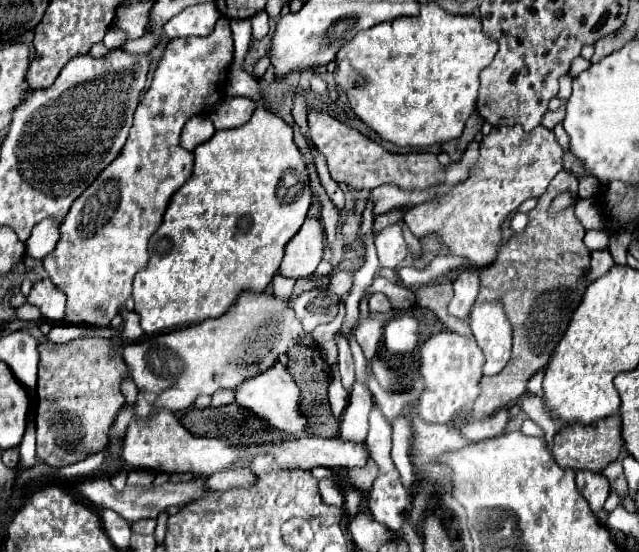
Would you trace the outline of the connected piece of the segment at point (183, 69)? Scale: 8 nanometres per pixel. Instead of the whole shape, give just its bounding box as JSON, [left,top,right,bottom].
[43,18,233,326]

